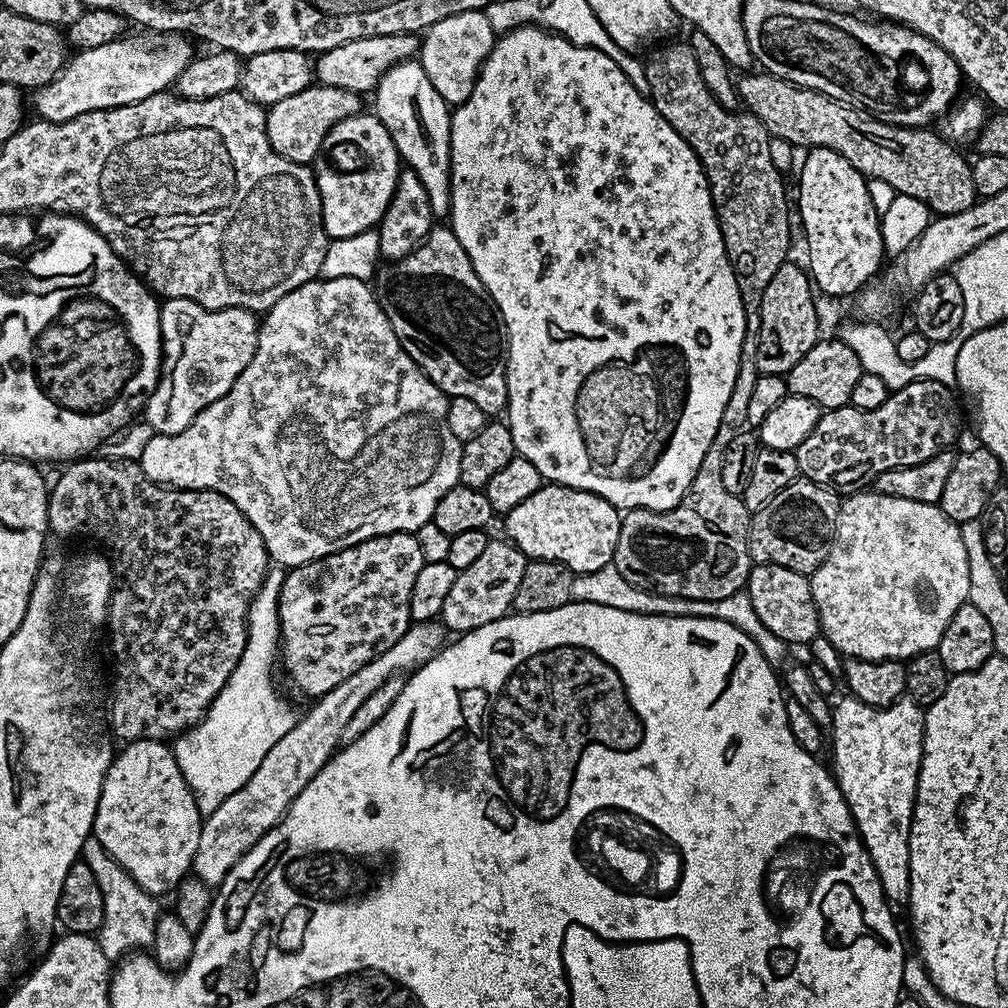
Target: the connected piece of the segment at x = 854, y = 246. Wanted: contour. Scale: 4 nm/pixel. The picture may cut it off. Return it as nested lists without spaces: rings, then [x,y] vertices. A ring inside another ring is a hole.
[[[813,148],[805,156],[808,157],[805,158],[804,165],[800,168],[800,224],[804,227],[804,240],[808,243],[808,264],[806,263],[806,268],[810,273],[810,279],[819,291],[821,288],[828,296],[848,296],[851,292],[853,294],[859,293],[871,281],[868,279],[879,270],[880,263],[882,263],[882,268],[882,265],[885,263],[884,258],[886,258],[883,234],[880,232],[881,213],[877,212],[876,208],[872,205],[868,180],[857,168],[850,166],[850,162],[846,162],[846,158],[842,158],[842,154],[834,154],[834,150]]]

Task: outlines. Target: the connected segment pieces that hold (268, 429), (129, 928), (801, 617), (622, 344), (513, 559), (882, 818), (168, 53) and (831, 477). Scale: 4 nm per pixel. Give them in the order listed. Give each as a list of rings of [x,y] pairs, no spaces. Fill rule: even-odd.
[[[317,278],[290,290],[290,294],[278,298],[278,302],[274,302],[274,306],[263,313],[258,327],[260,333],[254,350],[254,358],[248,363],[246,370],[242,370],[242,374],[238,374],[234,386],[230,386],[228,393],[201,410],[194,418],[194,422],[190,422],[190,426],[186,426],[186,430],[173,436],[153,434],[150,442],[146,442],[146,450],[142,450],[138,461],[146,478],[169,488],[192,488],[195,492],[210,490],[230,498],[230,502],[234,502],[234,506],[238,506],[238,510],[242,510],[242,514],[252,523],[254,530],[258,530],[258,534],[262,534],[269,561],[273,565],[283,566],[288,570],[297,568],[299,564],[308,564],[312,560],[328,556],[330,553],[341,552],[344,548],[360,544],[363,540],[369,540],[375,536],[389,536],[392,532],[416,534],[424,523],[431,521],[442,494],[446,494],[446,490],[450,490],[460,483],[460,467],[462,466],[464,446],[458,438],[454,438],[448,425],[449,397],[445,396],[443,390],[438,386],[434,386],[434,382],[430,382],[428,375],[413,362],[410,354],[406,354],[406,350],[400,345],[400,339],[394,334],[394,330],[382,310],[375,291],[365,281],[358,278],[330,278],[329,280]],[[310,416],[320,422],[320,434],[322,434],[324,442],[318,442],[318,444],[316,442],[312,442],[312,444],[310,442],[308,444],[294,442],[294,446],[298,446],[298,450],[294,450],[294,452],[304,452],[304,456],[310,456],[310,460],[302,458],[302,462],[306,464],[304,468],[316,468],[316,470],[308,470],[310,472],[310,476],[308,476],[308,480],[310,480],[310,506],[298,506],[298,498],[294,496],[296,490],[290,486],[292,478],[288,478],[286,470],[282,470],[284,468],[284,464],[282,464],[284,454],[280,452],[280,446],[274,446],[274,440],[276,440],[278,432],[292,432],[292,440],[294,440],[294,420],[308,422]],[[318,446],[324,446],[324,452],[328,456],[328,474],[326,474],[326,470],[318,470],[318,466],[314,464],[314,460],[318,460],[318,458],[312,458],[312,454],[318,452]]]
[[[90,834],[85,837],[80,854],[94,871],[99,889],[102,890],[103,922],[96,933],[102,954],[106,955],[108,961],[116,962],[136,949],[151,947],[157,919],[162,914],[159,899],[142,890],[128,872],[109,855],[96,836]]]
[[[753,564],[746,591],[759,621],[771,634],[785,641],[789,646],[795,644],[811,645],[812,639],[821,635],[818,606],[814,602],[811,579],[798,570],[786,570],[786,566],[773,564]]]
[[[525,26],[515,28],[513,32],[505,32],[497,39],[492,45],[490,54],[485,58],[484,65],[480,67],[480,72],[476,75],[476,85],[472,93],[466,98],[466,102],[455,105],[450,126],[450,170],[452,171],[452,206],[450,209],[452,233],[456,235],[458,242],[462,242],[462,250],[466,250],[482,286],[486,286],[490,298],[496,303],[496,309],[500,312],[502,327],[506,333],[506,363],[508,366],[506,370],[506,386],[508,387],[506,423],[514,438],[517,453],[525,456],[530,462],[534,462],[534,466],[538,466],[541,477],[545,481],[565,484],[567,488],[577,488],[583,492],[592,492],[595,496],[601,496],[603,500],[616,505],[621,510],[649,508],[655,512],[665,512],[674,508],[676,503],[687,494],[690,482],[722,422],[722,410],[726,410],[726,402],[730,402],[730,390],[734,390],[734,382],[740,369],[740,355],[746,330],[746,318],[742,298],[738,294],[736,275],[724,249],[724,239],[712,205],[708,179],[694,150],[682,139],[678,130],[674,130],[674,126],[670,126],[670,122],[666,122],[666,118],[658,114],[651,99],[645,93],[639,92],[630,82],[628,75],[610,58],[606,58],[606,54],[593,48],[580,48],[570,43],[566,37],[549,32],[547,28]]]
[[[489,539],[480,557],[470,566],[457,571],[454,586],[450,586],[450,594],[446,594],[446,602],[438,617],[449,633],[463,634],[478,630],[478,626],[486,626],[486,622],[494,622],[513,611],[514,594],[522,582],[522,573],[529,559],[511,540],[499,539]]]
[[[851,694],[845,700],[835,701],[830,729],[830,752],[836,785],[848,803],[848,809],[856,820],[860,840],[870,854],[870,862],[876,868],[878,882],[889,905],[907,905],[910,898],[910,826],[916,801],[916,783],[920,773],[920,759],[924,753],[925,709],[910,699],[903,699],[889,708],[866,706]]]
[[[168,34],[157,44],[147,44],[144,40],[116,39],[109,44],[97,48],[77,51],[66,63],[64,71],[60,72],[48,84],[35,89],[32,104],[36,107],[35,115],[41,120],[48,120],[55,124],[69,121],[79,114],[86,114],[94,110],[107,110],[118,106],[130,106],[134,102],[142,102],[142,98],[150,98],[155,92],[171,89],[175,85],[178,74],[194,58],[194,51],[188,43],[189,37],[184,34]]]
[[[915,380],[905,388],[895,389],[878,410],[845,406],[821,411],[814,430],[795,450],[801,477],[845,488],[843,491],[851,494],[867,489],[886,470],[918,466],[947,451],[954,446],[962,424],[951,392],[937,380]]]

